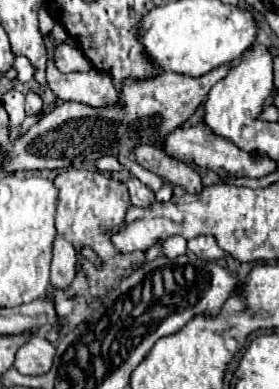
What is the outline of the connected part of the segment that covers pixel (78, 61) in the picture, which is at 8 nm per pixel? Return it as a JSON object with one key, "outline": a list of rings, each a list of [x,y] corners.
{"outline":[[[52,37],[48,43],[48,49],[54,51],[54,61],[56,67],[62,71],[88,71],[90,69],[90,61],[84,57],[84,53],[80,49],[74,49],[66,43],[62,43],[58,49],[52,47]]]}

